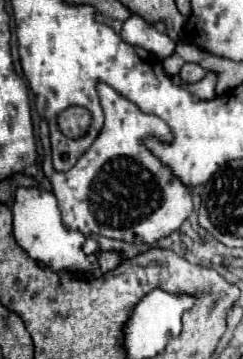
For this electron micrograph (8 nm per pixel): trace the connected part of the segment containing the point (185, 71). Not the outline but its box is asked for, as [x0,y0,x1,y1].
[179,63,205,83]

